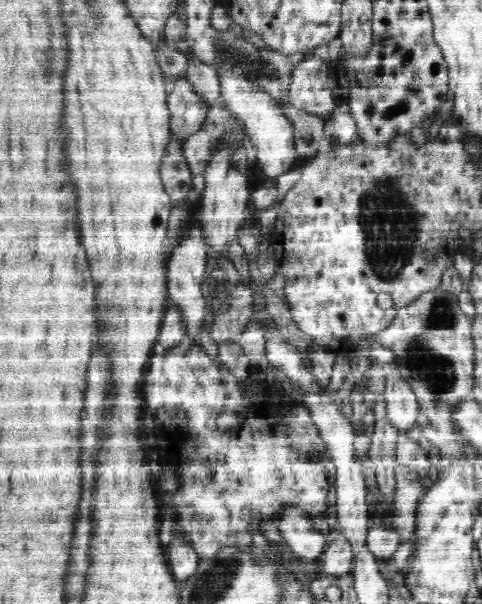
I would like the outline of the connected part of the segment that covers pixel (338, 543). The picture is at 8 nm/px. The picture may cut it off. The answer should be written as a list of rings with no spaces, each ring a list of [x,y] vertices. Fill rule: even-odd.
[[[338,530],[329,533],[328,547],[321,555],[323,575],[341,577],[342,574],[349,574],[352,571],[353,551],[351,544],[345,539]]]

